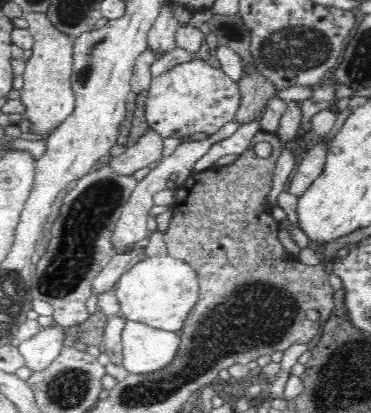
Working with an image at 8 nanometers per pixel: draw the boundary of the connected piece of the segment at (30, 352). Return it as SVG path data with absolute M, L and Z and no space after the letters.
M53 325L42 328L37 335L21 342L16 348L27 369L33 372L45 370L60 355L66 337L64 327Z

